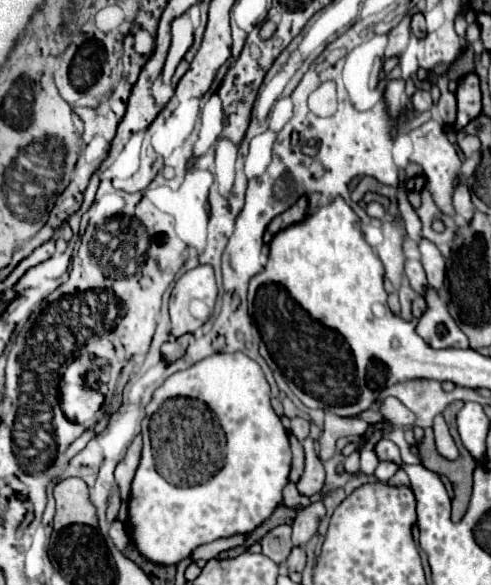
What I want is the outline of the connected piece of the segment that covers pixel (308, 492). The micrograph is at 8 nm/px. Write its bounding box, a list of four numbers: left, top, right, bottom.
[297,441,325,497]

